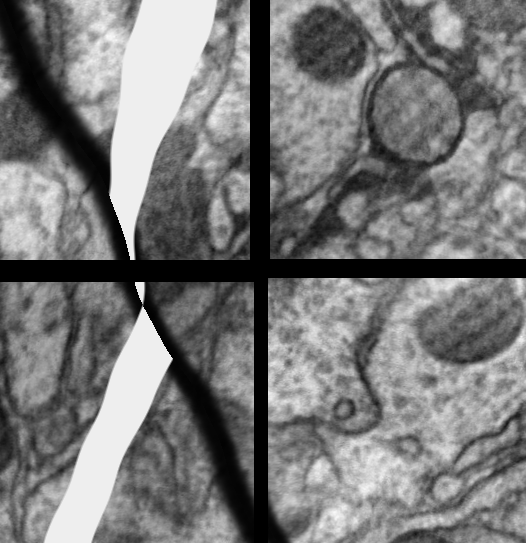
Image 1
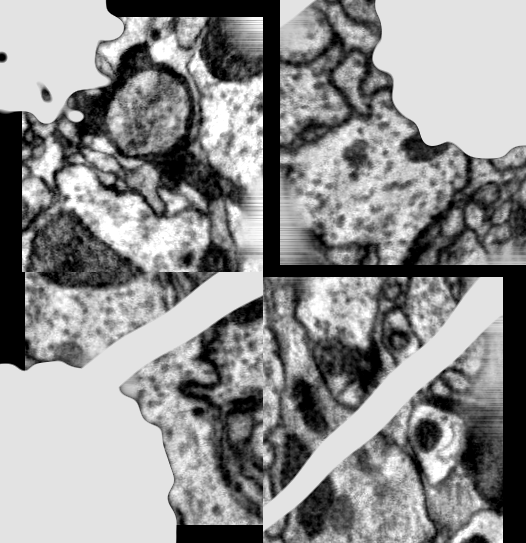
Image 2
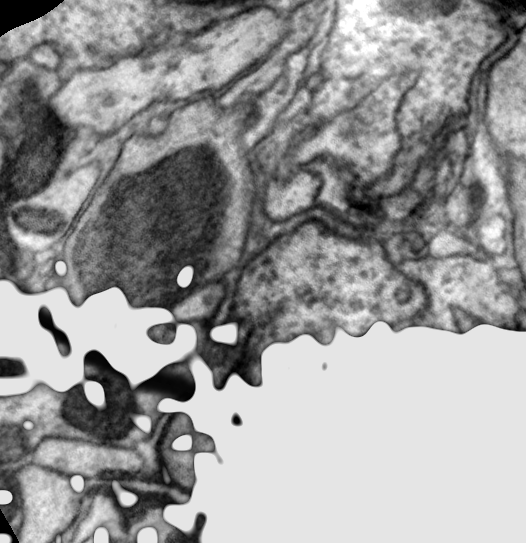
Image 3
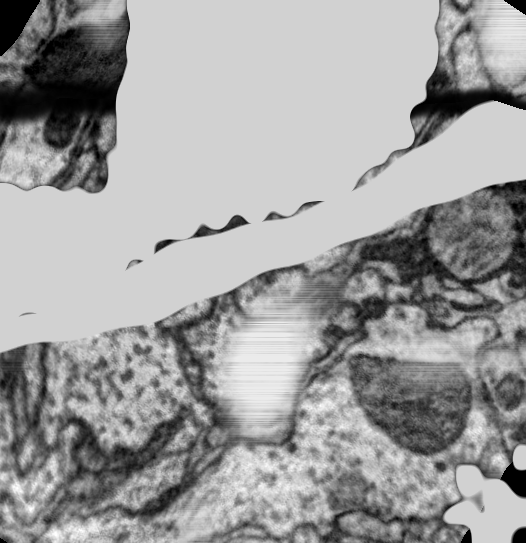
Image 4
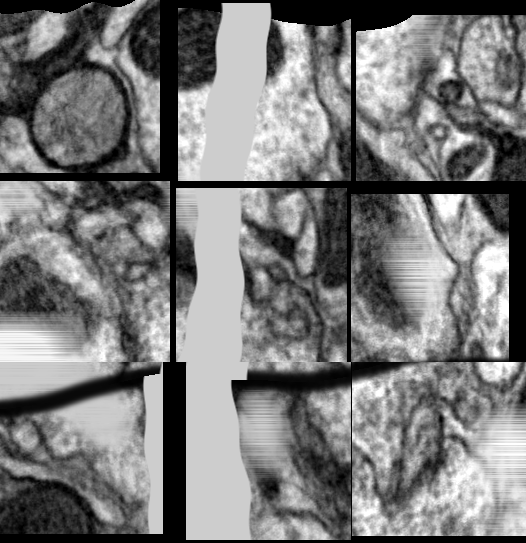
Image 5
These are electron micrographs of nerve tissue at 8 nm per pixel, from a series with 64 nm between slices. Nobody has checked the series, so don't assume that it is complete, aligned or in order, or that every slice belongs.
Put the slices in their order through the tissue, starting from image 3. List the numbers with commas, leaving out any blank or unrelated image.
3, 1, 5, 4, 2

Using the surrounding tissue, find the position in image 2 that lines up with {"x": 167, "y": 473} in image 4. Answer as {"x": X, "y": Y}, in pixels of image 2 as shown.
{"x": 255, "y": 472}

